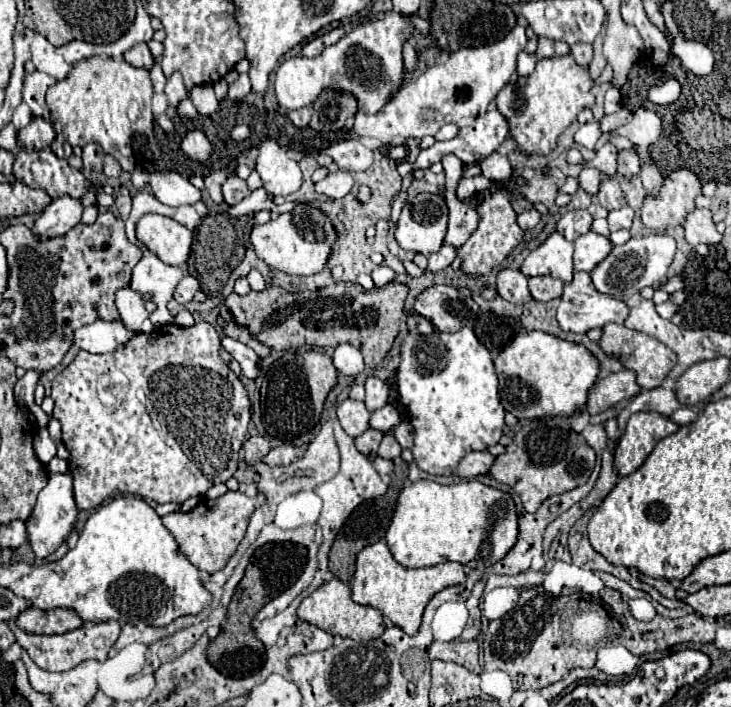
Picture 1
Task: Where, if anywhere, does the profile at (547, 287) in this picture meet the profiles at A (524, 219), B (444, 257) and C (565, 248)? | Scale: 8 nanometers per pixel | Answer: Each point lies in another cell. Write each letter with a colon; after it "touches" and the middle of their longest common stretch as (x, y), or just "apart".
A: apart
B: apart
C: touches (548, 275)

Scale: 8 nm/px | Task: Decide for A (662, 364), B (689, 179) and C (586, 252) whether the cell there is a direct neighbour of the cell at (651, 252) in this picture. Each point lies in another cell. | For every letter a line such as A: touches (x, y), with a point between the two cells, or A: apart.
A: apart
B: touches (659, 231)
C: touches (602, 260)

